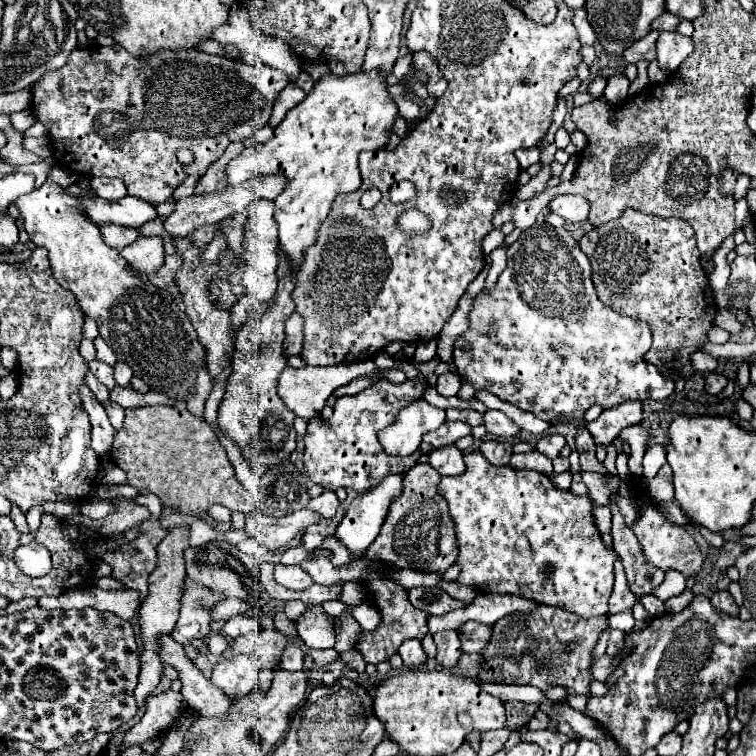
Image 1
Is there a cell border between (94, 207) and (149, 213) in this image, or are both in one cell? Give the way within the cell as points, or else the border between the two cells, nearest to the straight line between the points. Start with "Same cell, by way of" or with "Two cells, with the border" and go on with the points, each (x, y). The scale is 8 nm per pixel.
Same cell, by way of (121, 212)

